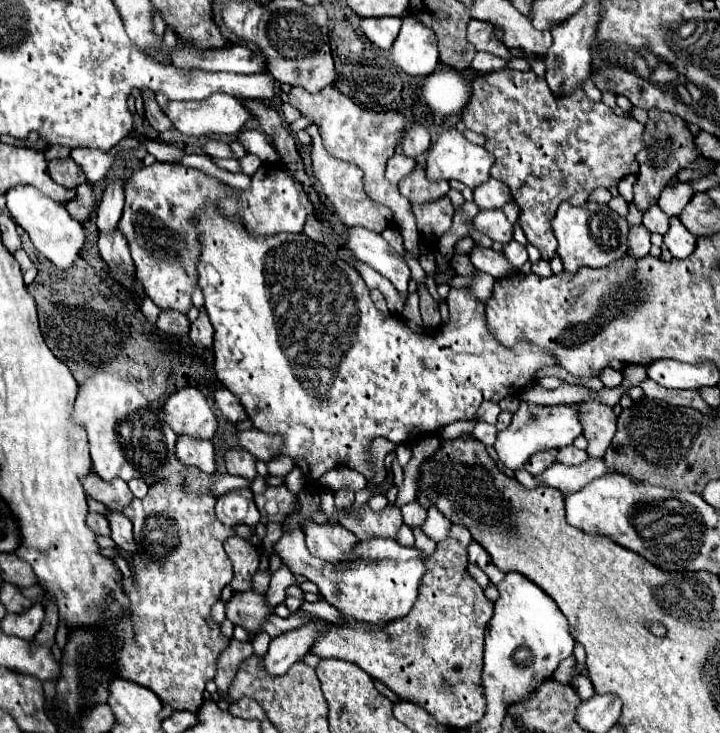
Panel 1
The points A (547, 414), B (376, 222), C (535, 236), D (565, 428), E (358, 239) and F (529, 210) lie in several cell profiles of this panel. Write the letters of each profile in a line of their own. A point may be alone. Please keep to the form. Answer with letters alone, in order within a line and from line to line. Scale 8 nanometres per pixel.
A D
B
C F
E

